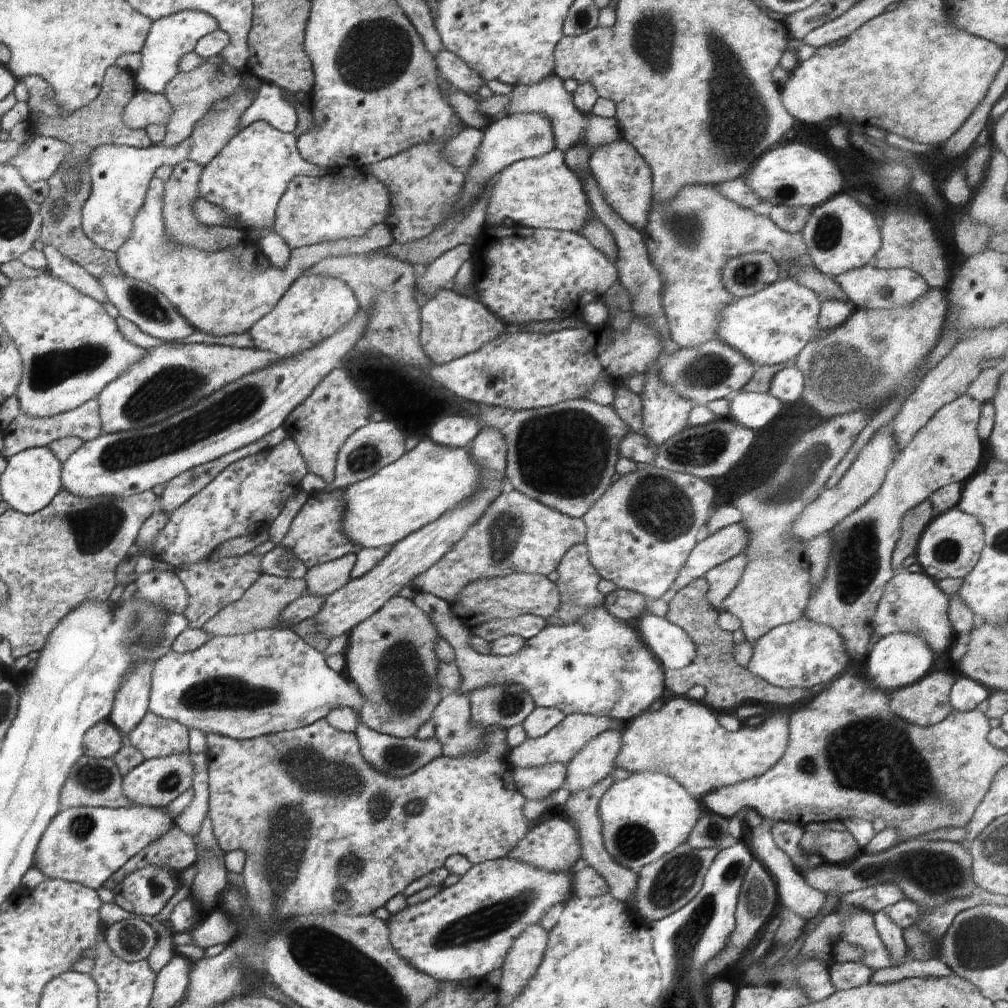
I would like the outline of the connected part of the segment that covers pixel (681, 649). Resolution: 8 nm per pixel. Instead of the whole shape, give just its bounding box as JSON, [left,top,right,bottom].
[638,612,695,671]

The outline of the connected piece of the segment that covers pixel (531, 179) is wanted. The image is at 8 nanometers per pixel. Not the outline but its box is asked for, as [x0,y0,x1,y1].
[485,148,593,233]

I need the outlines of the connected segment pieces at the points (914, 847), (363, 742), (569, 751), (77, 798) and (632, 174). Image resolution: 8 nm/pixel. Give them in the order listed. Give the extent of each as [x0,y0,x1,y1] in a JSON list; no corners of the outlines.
[[771,820,979,909],[354,718,444,777],[506,713,623,769],[60,756,131,810],[587,138,653,230]]

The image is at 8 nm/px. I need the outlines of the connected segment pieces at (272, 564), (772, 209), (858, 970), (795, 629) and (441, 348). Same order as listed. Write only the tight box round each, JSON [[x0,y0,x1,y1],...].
[[261,546,308,579],[757,203,811,233],[828,962,876,991],[746,616,850,689],[419,287,509,365]]

